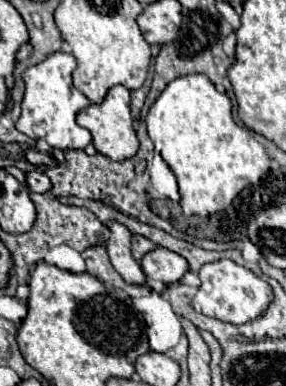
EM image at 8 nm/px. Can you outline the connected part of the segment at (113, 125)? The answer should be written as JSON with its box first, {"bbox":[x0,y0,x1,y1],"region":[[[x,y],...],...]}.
{"bbox":[76,85,138,161],"region":[[[116,85],[108,91],[106,99],[100,105],[88,105],[78,113],[76,119],[82,127],[86,127],[92,133],[92,145],[96,151],[102,155],[114,159],[114,161],[124,161],[136,155],[138,151],[138,137],[132,127],[132,115],[130,115],[130,91],[122,85]]]}

